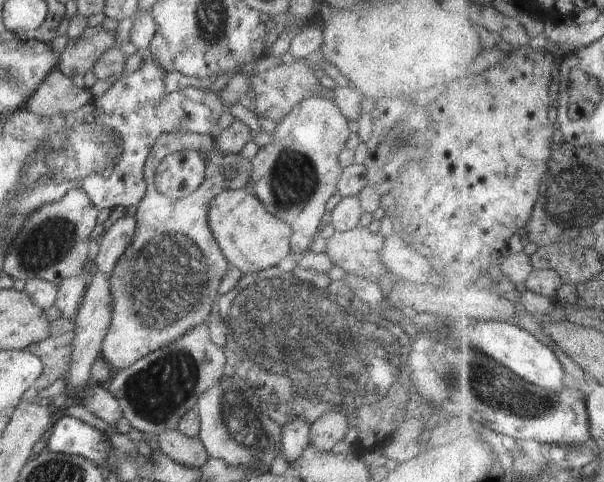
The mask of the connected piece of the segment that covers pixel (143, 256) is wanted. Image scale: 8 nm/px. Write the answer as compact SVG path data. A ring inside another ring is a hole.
M180 130L179 132L160 134L147 155L143 169L147 190L141 202L132 211L137 221L136 233L129 243L128 249L121 255L109 275L113 295L113 314L108 333L102 342L101 356L113 367L114 371L132 365L147 353L160 349L189 329L200 325L210 315L211 311L216 309L219 298L217 295L218 286L224 277L224 272L231 266L218 247L209 228L209 203L225 189L249 188L251 175L253 174L253 165L250 160L244 158L240 152L223 154L219 152L216 144L216 136L212 134L195 134L194 132ZM201 149L208 152L207 157L200 152ZM186 150L196 150L204 155L205 178L198 189L187 196L173 200L156 189L154 174L158 164L168 154ZM224 165L234 166L237 169L235 178L225 180L221 176L221 167Z

